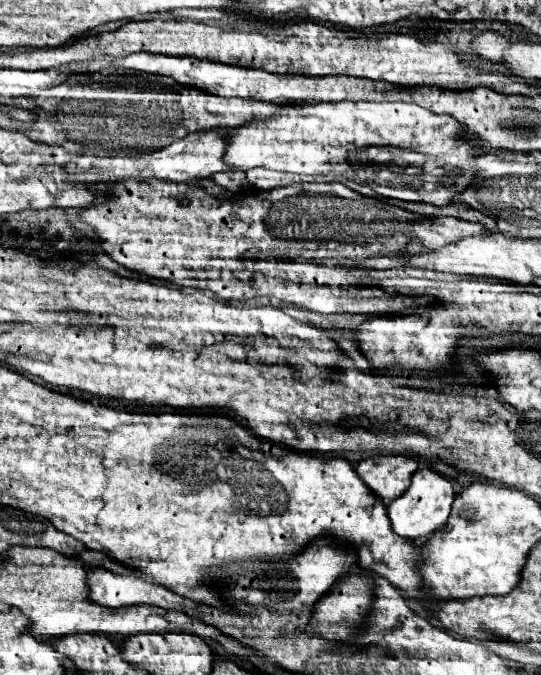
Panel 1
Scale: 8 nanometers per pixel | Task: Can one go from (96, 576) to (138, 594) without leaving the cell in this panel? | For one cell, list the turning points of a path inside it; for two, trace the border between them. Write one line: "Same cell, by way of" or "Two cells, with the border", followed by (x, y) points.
Same cell, by way of (117, 584)

